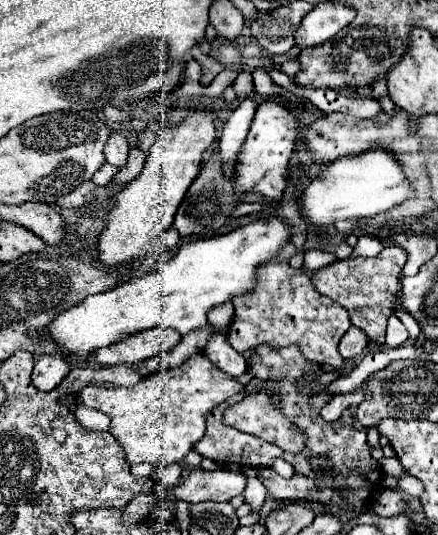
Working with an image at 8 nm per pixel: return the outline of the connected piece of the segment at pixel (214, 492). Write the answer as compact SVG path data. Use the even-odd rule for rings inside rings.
M193 469L187 479L175 487L169 499L185 499L189 503L201 503L201 501L229 501L235 495L241 495L245 491L245 475L241 471L229 471L229 469L217 469L217 471L205 471L205 469Z

